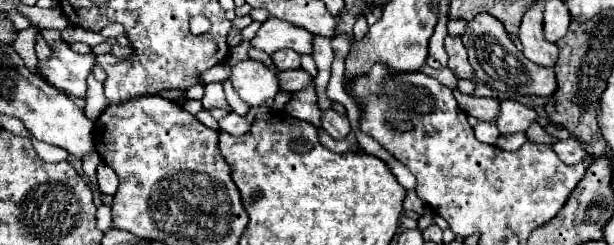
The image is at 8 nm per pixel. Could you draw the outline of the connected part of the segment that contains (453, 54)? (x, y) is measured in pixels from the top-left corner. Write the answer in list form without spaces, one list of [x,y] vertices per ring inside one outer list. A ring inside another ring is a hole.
[[[448,34],[444,38],[444,48],[448,52],[448,68],[458,76],[458,78],[474,78],[472,68],[468,64],[468,54],[464,50],[464,44],[460,36]]]

